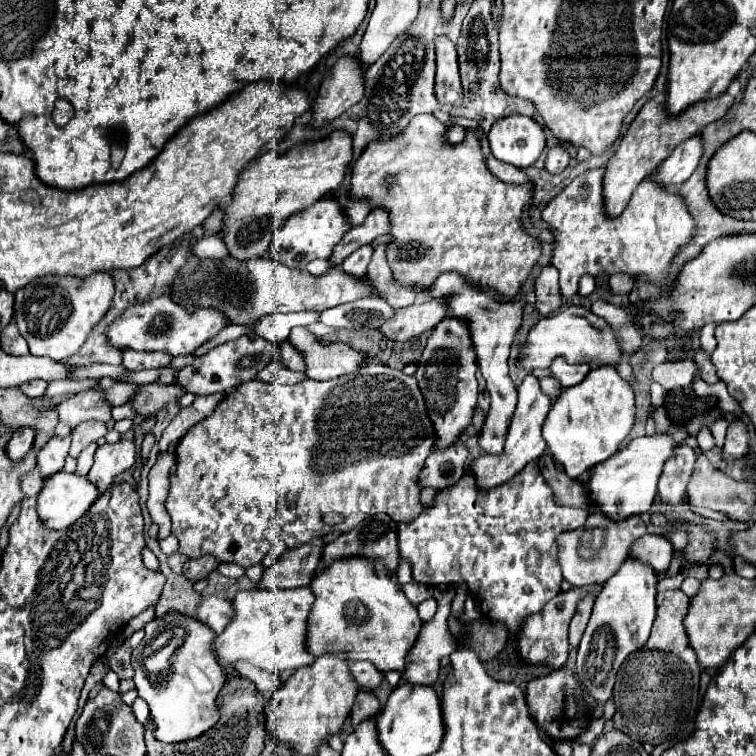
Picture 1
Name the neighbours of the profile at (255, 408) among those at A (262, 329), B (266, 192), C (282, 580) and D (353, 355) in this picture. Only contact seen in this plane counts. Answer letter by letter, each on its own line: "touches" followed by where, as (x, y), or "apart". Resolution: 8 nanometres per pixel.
A: apart
B: apart
C: touches (304, 543)
D: touches (338, 375)

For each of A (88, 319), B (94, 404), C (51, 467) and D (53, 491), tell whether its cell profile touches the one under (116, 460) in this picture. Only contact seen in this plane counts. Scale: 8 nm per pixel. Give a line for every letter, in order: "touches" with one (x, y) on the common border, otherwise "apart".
A: apart
B: apart
C: apart
D: touches (94, 484)

